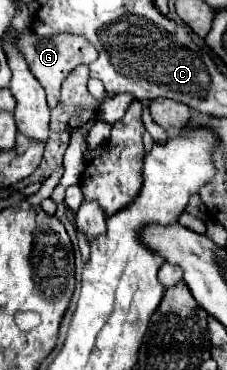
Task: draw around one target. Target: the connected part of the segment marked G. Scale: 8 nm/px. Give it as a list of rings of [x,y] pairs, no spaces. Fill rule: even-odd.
[[[22,33],[16,37],[18,39],[18,49],[20,53],[26,57],[28,69],[32,71],[32,75],[40,81],[40,85],[46,91],[48,97],[48,107],[56,107],[58,99],[60,99],[60,87],[62,81],[70,75],[70,71],[78,65],[88,65],[92,63],[98,53],[94,51],[94,47],[90,47],[90,43],[86,43],[86,39],[78,37],[78,35],[54,35],[54,37],[40,37],[36,33]]]

